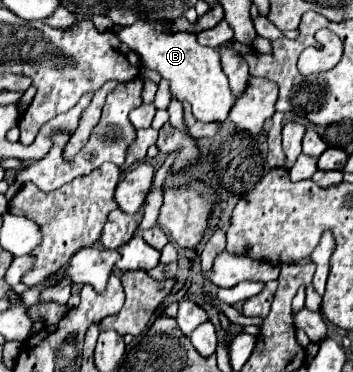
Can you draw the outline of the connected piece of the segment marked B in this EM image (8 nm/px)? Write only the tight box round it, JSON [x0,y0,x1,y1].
[116,20,236,124]

